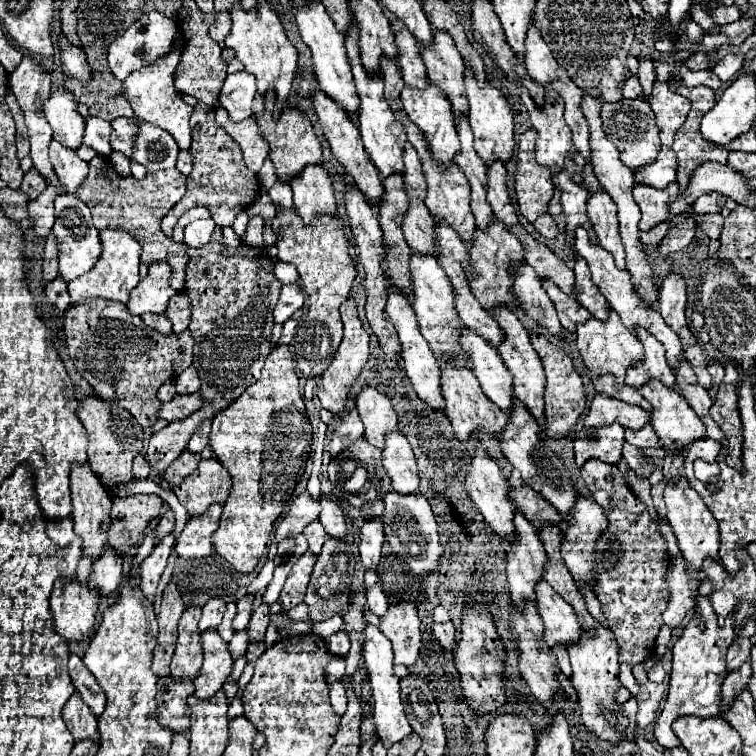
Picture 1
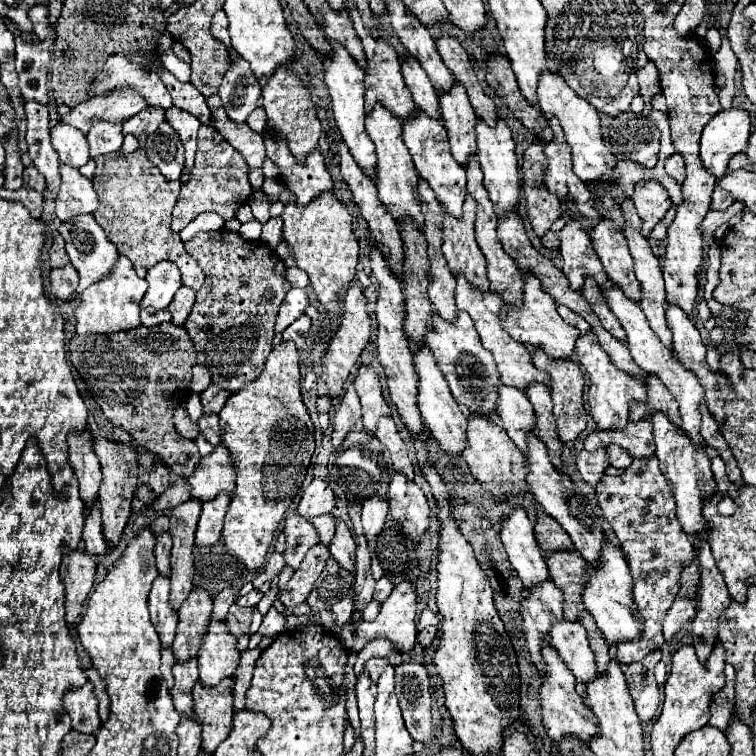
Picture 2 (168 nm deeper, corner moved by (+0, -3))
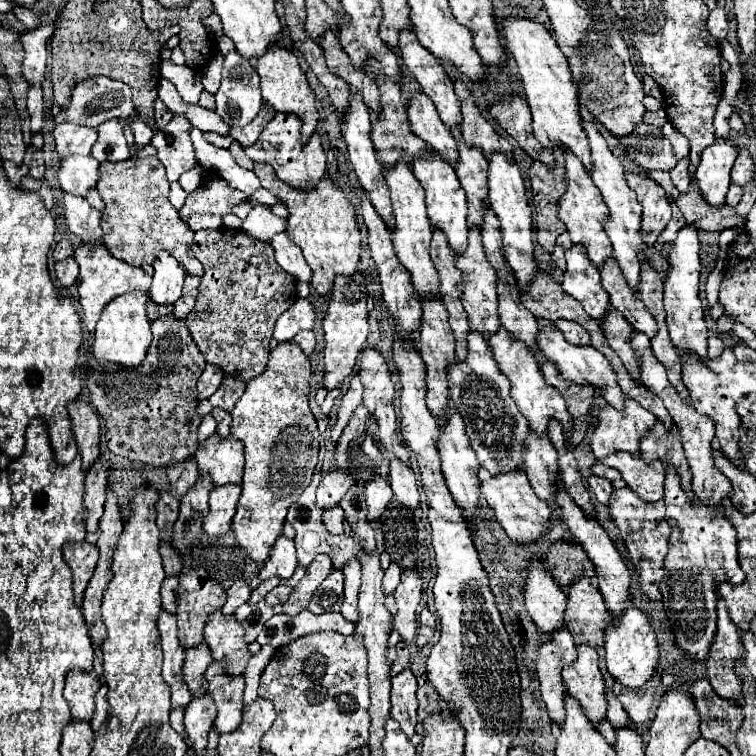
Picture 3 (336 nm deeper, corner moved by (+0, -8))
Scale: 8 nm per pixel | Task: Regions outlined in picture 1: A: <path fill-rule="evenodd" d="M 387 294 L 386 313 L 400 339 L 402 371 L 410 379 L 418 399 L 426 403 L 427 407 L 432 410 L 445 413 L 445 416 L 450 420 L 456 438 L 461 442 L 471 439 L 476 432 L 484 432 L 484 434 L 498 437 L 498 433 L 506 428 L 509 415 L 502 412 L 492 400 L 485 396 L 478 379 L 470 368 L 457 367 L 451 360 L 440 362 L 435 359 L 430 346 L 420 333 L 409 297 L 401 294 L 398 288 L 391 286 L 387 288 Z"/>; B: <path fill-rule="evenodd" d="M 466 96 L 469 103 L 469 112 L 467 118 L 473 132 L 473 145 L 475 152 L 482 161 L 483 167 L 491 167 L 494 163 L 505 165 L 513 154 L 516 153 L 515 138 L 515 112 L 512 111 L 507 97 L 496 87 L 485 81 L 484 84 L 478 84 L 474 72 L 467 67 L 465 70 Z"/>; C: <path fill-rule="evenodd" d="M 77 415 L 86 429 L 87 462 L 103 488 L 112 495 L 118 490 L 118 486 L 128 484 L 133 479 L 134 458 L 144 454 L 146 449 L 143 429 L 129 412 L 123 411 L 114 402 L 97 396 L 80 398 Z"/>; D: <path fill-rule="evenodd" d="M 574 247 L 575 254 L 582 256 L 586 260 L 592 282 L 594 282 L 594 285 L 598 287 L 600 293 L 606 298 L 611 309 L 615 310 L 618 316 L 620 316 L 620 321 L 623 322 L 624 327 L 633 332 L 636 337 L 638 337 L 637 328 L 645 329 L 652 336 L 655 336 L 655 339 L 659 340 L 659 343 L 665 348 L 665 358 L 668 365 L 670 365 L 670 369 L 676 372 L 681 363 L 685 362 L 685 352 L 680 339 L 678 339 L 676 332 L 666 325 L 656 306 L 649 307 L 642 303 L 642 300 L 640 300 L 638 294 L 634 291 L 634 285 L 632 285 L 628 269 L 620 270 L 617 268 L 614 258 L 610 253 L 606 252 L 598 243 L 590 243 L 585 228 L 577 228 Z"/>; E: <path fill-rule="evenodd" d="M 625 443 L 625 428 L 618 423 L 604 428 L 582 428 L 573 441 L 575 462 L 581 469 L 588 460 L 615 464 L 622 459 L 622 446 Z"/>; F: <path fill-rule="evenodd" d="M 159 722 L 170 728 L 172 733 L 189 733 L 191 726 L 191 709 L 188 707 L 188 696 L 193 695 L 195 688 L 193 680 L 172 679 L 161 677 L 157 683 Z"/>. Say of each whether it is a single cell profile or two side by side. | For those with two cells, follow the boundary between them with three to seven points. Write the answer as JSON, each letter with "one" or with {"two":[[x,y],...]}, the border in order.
{"A":{"two":[[440,362],[440,389],[445,404],[445,412]]},"B":"one","C":"one","D":"one","E":"one","F":"one"}

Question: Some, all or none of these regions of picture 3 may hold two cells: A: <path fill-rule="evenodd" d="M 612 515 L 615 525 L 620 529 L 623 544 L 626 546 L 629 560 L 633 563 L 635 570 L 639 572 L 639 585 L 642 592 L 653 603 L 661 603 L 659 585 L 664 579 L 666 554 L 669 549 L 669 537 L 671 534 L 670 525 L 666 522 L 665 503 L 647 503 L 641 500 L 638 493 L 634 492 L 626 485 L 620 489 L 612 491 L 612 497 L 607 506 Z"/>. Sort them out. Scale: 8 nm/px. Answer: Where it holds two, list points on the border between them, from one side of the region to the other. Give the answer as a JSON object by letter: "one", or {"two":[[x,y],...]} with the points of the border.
{"A":"one"}

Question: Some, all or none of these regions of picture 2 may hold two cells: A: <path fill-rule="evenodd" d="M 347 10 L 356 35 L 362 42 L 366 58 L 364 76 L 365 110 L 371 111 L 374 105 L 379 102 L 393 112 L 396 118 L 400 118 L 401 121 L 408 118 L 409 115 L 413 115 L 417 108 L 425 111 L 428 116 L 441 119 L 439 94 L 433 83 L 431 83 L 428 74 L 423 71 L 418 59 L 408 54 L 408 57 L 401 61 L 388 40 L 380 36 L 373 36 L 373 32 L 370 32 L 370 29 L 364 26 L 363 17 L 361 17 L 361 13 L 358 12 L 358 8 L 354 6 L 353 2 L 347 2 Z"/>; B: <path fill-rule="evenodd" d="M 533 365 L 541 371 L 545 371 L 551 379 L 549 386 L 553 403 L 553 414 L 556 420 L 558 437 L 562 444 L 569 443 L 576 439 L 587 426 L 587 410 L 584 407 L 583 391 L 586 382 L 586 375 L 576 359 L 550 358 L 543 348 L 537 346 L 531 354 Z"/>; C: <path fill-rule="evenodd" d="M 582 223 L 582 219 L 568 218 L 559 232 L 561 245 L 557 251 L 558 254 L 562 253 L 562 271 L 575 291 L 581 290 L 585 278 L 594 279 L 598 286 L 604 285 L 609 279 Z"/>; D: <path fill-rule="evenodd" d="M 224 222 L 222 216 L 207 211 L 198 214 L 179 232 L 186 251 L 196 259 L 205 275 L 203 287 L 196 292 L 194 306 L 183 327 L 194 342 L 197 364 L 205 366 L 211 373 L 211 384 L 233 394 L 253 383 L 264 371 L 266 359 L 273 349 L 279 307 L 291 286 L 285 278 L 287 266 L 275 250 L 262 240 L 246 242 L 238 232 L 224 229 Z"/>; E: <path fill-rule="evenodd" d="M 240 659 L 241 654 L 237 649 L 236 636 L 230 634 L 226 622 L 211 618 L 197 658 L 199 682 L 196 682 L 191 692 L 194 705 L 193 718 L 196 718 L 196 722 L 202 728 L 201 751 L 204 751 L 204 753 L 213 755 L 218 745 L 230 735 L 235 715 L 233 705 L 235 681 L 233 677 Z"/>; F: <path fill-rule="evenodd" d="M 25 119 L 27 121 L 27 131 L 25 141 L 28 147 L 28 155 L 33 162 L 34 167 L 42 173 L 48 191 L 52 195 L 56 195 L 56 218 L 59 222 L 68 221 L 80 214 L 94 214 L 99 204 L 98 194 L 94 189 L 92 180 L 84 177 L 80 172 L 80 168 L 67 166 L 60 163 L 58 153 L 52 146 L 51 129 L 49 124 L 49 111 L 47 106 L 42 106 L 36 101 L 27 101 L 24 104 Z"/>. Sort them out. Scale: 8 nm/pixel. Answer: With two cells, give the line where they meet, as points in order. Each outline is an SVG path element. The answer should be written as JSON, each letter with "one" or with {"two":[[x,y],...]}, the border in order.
{"A":{"two":[[401,61],[400,72],[403,81],[417,107]]},"B":"one","C":"one","D":{"two":[[222,228],[200,231],[185,242]]},"E":{"two":[[232,678],[224,677],[214,686],[206,686],[198,682]]},"F":{"two":[[61,164],[59,167],[60,183],[57,195]]}}

